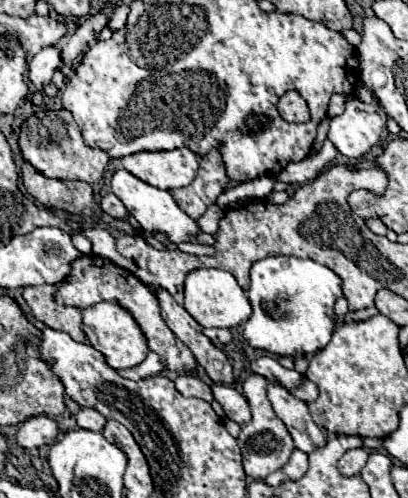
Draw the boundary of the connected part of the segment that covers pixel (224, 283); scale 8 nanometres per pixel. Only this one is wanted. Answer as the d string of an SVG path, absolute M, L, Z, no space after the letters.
M214 268L192 270L186 276L184 296L186 296L184 308L204 328L234 328L234 326L246 322L252 314L248 296L238 286L234 276L230 272L224 272L224 270L214 270Z

